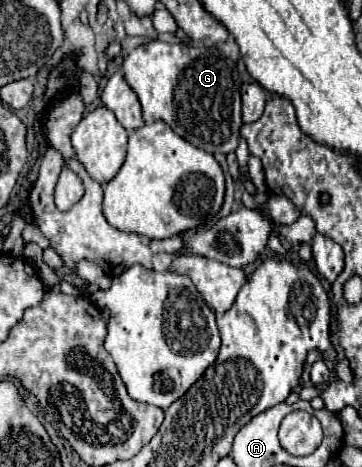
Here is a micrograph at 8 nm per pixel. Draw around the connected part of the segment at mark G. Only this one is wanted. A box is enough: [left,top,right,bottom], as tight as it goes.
[122,39,242,153]

